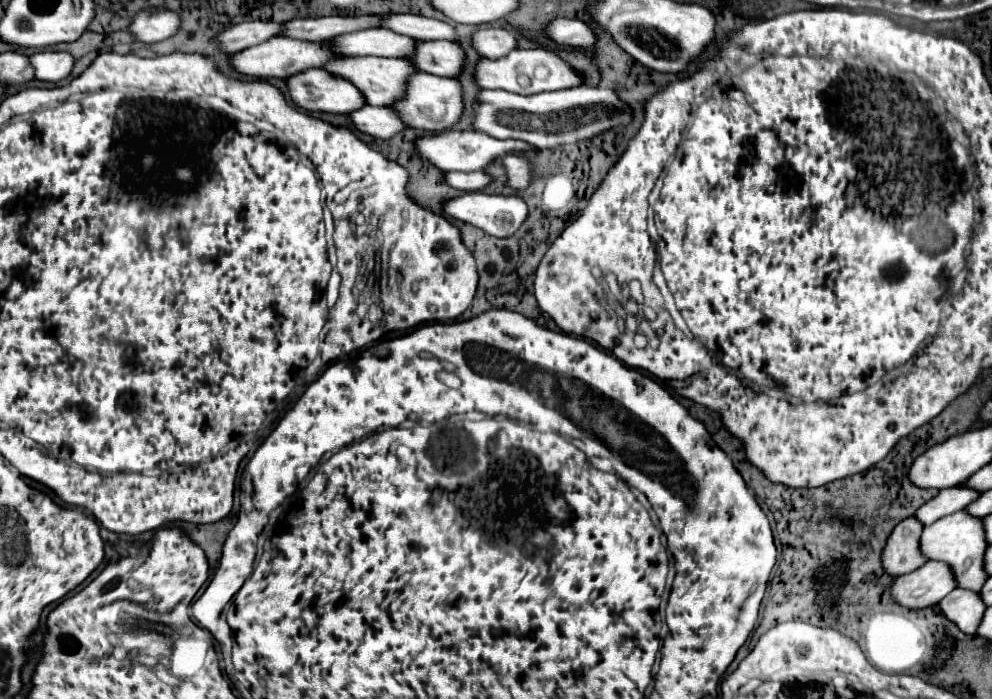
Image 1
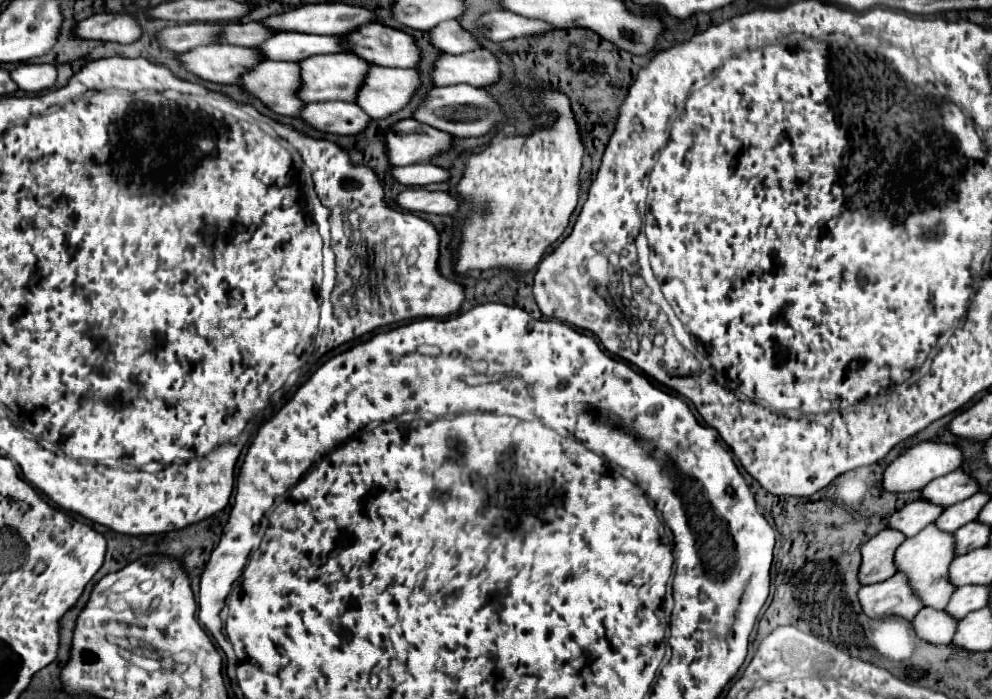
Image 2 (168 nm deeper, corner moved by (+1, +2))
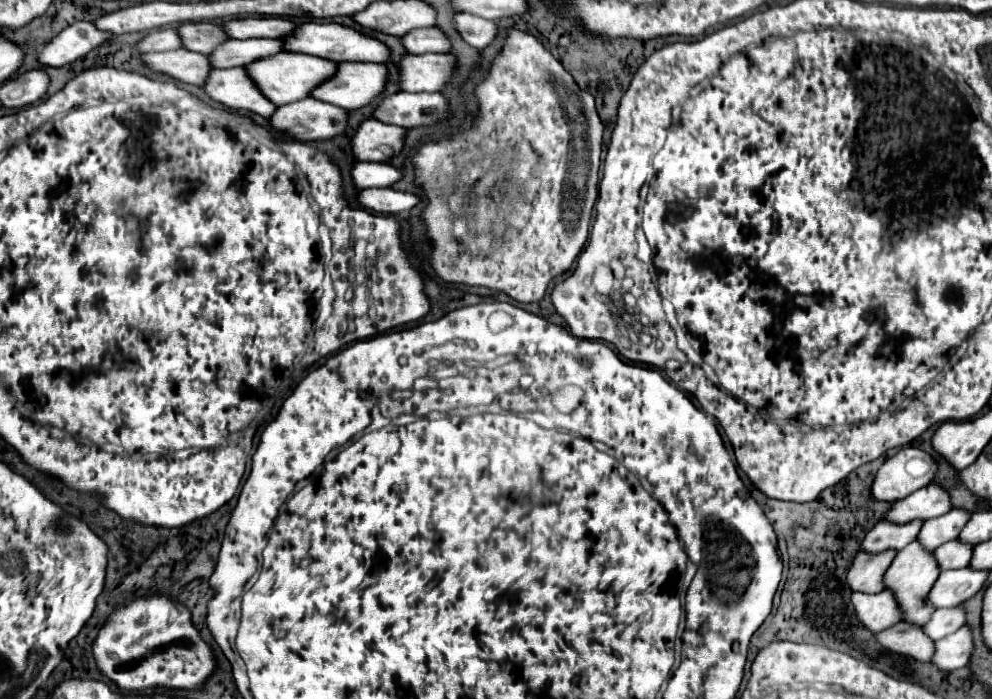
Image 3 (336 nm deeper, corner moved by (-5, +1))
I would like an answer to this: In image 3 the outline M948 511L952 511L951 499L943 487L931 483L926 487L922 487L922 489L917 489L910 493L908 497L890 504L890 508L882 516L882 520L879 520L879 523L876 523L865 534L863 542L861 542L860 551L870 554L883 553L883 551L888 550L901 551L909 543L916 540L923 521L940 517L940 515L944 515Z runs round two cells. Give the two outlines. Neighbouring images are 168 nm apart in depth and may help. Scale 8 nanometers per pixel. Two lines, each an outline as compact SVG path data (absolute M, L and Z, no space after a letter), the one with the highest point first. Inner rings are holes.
M937 484L926 485L910 493L908 497L892 502L882 516L882 520L903 524L915 521L926 521L952 511L951 499L947 491Z
M918 519L905 523L905 525L879 520L879 523L876 523L865 534L860 551L870 554L883 553L888 550L901 551L916 540L922 525L923 521Z

